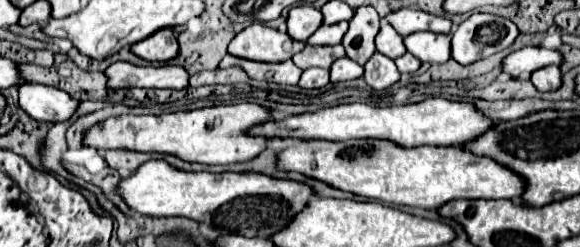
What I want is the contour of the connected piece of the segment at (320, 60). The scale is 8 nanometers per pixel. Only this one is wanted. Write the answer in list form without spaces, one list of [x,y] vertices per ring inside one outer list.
[[[305,45],[305,49],[297,55],[293,55],[293,63],[299,69],[309,69],[309,67],[323,67],[329,69],[335,59],[345,57],[343,45],[331,45],[331,47],[311,47]]]

